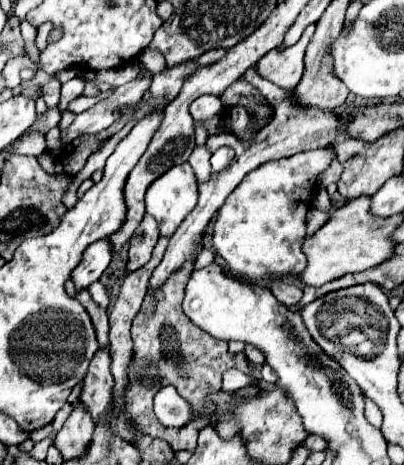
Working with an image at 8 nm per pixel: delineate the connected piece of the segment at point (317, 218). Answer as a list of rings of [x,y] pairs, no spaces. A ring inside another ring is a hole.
[[[311,207],[307,213],[307,233],[313,235],[313,231],[317,231],[325,223],[325,219],[327,219],[327,213]]]

